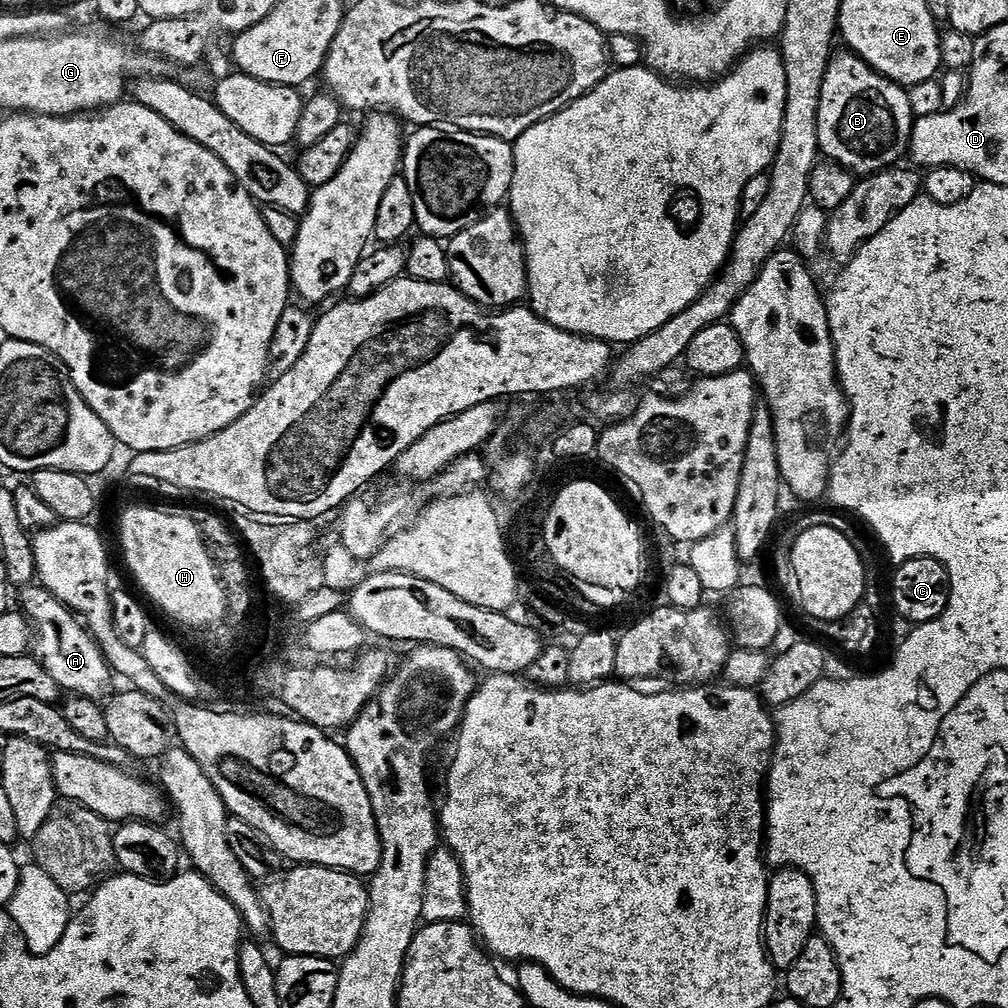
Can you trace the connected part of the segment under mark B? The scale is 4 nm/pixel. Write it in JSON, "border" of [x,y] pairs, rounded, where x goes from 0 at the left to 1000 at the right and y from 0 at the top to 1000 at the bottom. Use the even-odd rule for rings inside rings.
{"border":[[[840,50],[830,51],[826,55],[824,62],[821,63],[821,72],[819,73],[819,81],[815,81],[815,97],[812,107],[812,141],[813,142],[814,152],[818,156],[821,155],[826,159],[826,164],[832,165],[834,168],[840,169],[850,176],[866,175],[869,171],[878,171],[881,167],[888,167],[894,162],[893,158],[901,155],[901,145],[905,141],[905,124],[907,122],[907,112],[903,105],[903,97],[901,96],[901,88],[895,84],[889,83],[886,79],[880,79],[875,73],[871,73],[854,56]]]}

